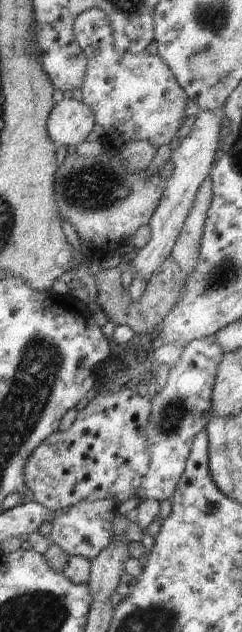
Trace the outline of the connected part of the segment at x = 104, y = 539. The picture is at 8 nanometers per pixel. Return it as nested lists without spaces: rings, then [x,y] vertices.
[[[111,499],[100,501],[81,501],[66,509],[60,509],[52,520],[52,532],[49,538],[35,532],[29,535],[28,541],[33,550],[41,553],[49,548],[50,544],[60,546],[70,557],[79,555],[92,561],[110,542],[114,536],[114,518],[117,513],[117,504]]]

